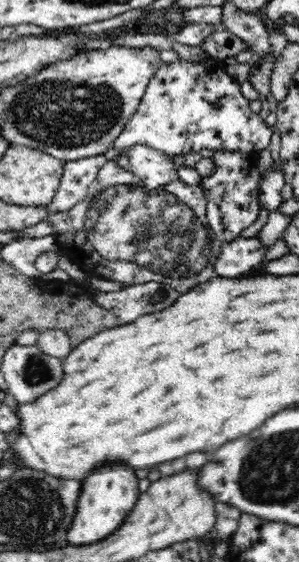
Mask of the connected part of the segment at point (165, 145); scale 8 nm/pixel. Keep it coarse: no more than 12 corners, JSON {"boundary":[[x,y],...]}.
{"boundary":[[219,61],[163,62],[94,157],[65,163],[45,209],[81,202],[101,167],[145,145],[256,154],[276,138]]}

